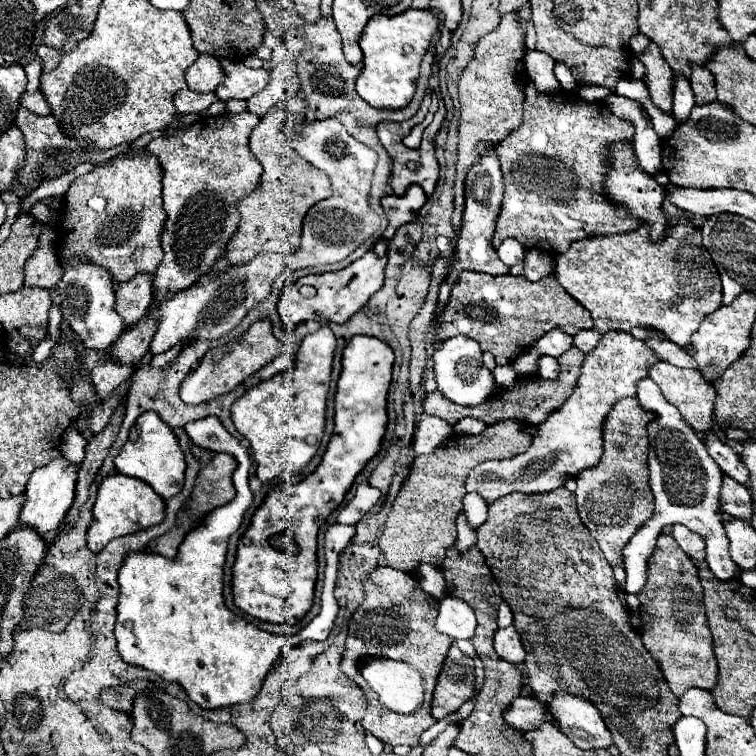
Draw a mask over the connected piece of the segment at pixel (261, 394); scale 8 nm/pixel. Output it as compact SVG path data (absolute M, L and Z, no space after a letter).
M324 324L318 332L308 334L302 340L302 346L296 354L296 364L290 370L278 372L274 378L256 384L246 390L232 404L232 422L236 430L250 442L252 458L256 462L256 478L260 482L268 482L280 474L298 474L316 454L320 440L324 436L324 416L326 416L326 396L330 388L330 372L332 372L332 354L336 348L336 338L332 330Z

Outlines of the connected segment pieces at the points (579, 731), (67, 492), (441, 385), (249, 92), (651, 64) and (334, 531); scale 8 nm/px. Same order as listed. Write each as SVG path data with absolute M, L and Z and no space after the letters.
M560 694L548 704L556 726L582 750L610 748L612 736L600 712L580 696Z
M56 458L50 464L34 470L30 480L28 480L26 492L24 492L26 502L24 502L22 510L20 510L18 526L28 526L28 528L36 530L40 536L56 532L64 524L66 512L74 502L76 474L78 474L78 466L68 464L68 460L64 460L64 458Z
M454 336L440 344L440 348L432 356L434 360L434 372L438 390L454 404L460 406L478 406L486 398L490 398L494 388L494 376L492 372L482 364L482 350L476 344L476 340L466 336Z
M234 60L234 62L222 62L222 68L226 72L226 78L216 88L216 96L220 100L230 100L230 98L248 100L256 92L260 92L268 84L268 78L270 78L270 74L266 70L246 68L238 60Z
M650 42L648 48L642 52L640 60L646 66L646 86L650 92L652 102L670 112L672 110L672 68L668 66L668 62L660 56L660 48Z
M216 416L188 422L184 428L196 446L210 452L226 452L236 458L236 498L226 506L216 508L216 512L210 512L206 520L184 538L174 560L152 552L132 552L126 556L118 572L120 602L114 634L118 640L118 652L124 662L146 668L158 674L162 680L180 684L192 702L204 710L214 710L250 702L260 692L274 660L286 648L304 640L328 638L338 614L338 602L334 598L338 556L348 546L356 530L354 526L342 524L334 524L326 530L326 576L322 588L322 610L302 632L296 636L282 636L258 630L254 624L250 626L224 606L222 566L226 560L228 538L240 528L244 512L252 504L252 492L248 488L252 458Z

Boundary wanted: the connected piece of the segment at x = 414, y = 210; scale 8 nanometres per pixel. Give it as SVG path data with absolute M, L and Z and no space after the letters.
M412 186L408 188L408 192L404 196L384 196L382 198L382 206L386 210L386 216L390 218L390 226L384 232L384 238L390 240L396 232L396 228L400 228L402 224L408 224L412 220L416 220L420 206L424 206L426 202L426 194L422 194L422 188Z

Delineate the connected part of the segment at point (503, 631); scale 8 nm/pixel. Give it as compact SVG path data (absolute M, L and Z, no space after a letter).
M514 626L508 628L500 628L494 636L494 650L496 654L510 662L510 664L520 664L524 660L524 646L520 642L518 632L514 630Z

